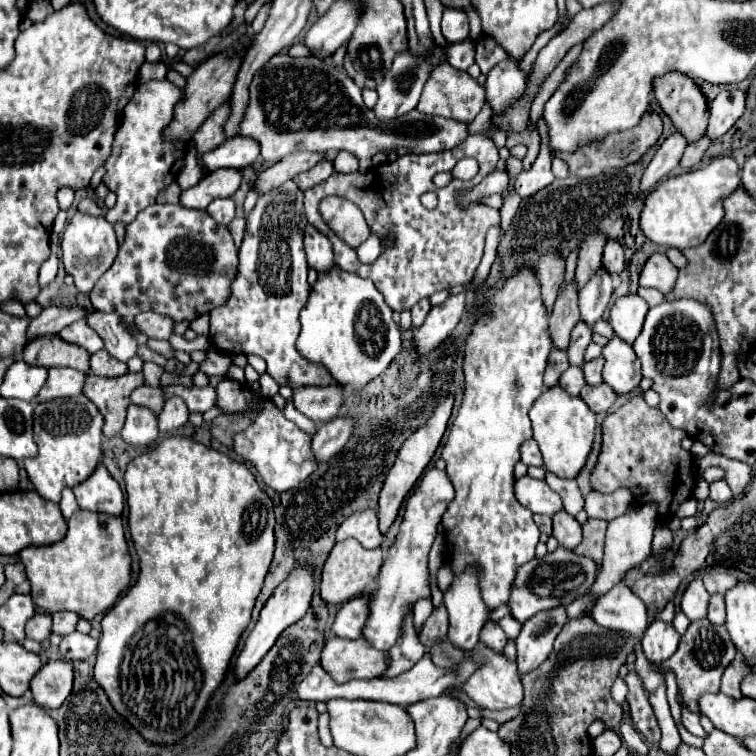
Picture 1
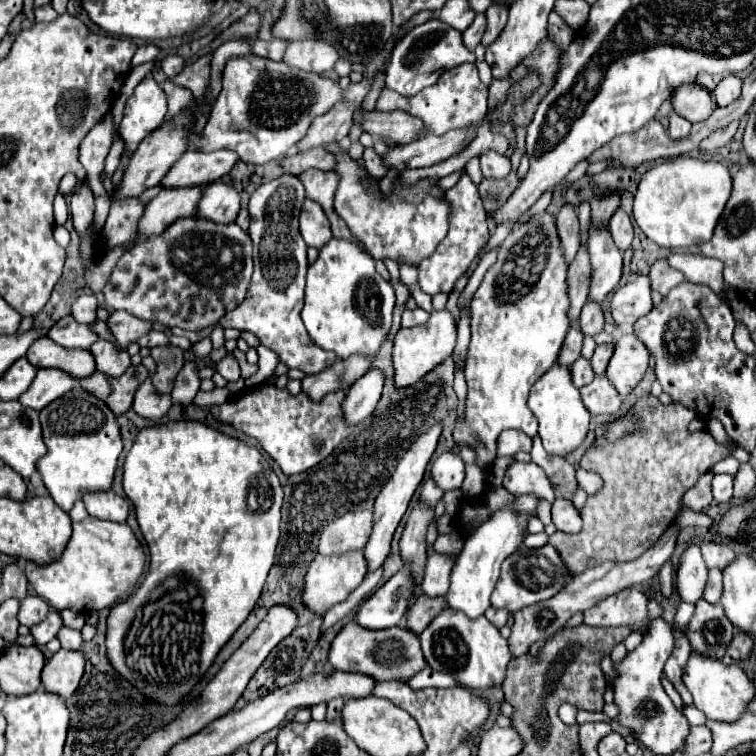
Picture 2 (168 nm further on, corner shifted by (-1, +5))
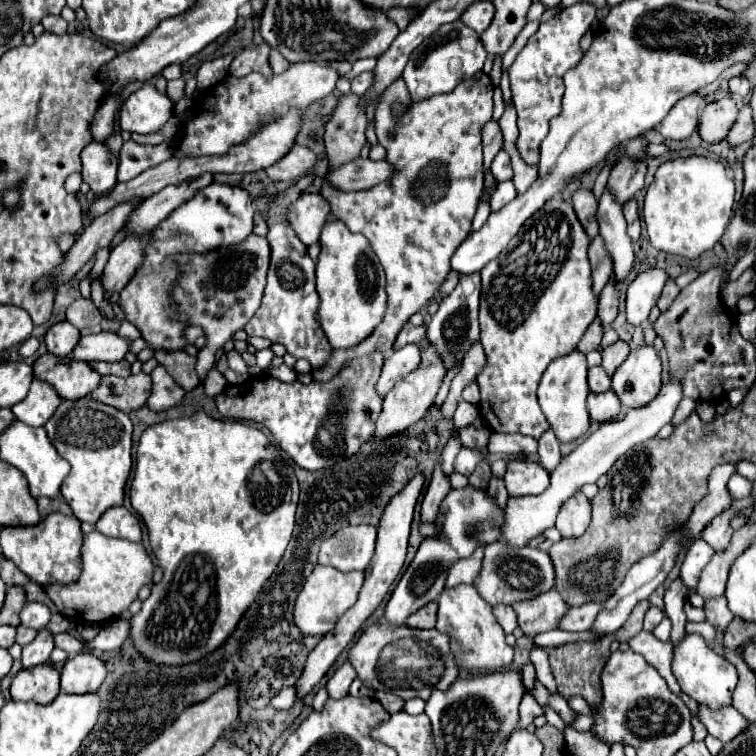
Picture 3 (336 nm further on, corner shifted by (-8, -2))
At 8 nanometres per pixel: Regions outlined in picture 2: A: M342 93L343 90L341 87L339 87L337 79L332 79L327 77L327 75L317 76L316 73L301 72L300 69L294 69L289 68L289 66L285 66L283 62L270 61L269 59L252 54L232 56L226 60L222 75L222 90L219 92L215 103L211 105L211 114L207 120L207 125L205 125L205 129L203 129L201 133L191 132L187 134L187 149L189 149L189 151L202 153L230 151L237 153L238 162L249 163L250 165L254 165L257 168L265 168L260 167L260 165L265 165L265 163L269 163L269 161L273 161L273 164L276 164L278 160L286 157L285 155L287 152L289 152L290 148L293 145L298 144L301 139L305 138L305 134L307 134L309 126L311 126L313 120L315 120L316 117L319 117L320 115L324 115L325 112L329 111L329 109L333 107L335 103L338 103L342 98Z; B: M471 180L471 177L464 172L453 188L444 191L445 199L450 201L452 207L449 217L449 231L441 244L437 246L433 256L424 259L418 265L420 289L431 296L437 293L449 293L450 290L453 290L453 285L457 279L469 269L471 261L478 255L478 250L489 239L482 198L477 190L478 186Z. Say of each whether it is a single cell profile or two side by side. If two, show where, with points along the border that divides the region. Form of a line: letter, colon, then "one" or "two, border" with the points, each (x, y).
A: one
B: one

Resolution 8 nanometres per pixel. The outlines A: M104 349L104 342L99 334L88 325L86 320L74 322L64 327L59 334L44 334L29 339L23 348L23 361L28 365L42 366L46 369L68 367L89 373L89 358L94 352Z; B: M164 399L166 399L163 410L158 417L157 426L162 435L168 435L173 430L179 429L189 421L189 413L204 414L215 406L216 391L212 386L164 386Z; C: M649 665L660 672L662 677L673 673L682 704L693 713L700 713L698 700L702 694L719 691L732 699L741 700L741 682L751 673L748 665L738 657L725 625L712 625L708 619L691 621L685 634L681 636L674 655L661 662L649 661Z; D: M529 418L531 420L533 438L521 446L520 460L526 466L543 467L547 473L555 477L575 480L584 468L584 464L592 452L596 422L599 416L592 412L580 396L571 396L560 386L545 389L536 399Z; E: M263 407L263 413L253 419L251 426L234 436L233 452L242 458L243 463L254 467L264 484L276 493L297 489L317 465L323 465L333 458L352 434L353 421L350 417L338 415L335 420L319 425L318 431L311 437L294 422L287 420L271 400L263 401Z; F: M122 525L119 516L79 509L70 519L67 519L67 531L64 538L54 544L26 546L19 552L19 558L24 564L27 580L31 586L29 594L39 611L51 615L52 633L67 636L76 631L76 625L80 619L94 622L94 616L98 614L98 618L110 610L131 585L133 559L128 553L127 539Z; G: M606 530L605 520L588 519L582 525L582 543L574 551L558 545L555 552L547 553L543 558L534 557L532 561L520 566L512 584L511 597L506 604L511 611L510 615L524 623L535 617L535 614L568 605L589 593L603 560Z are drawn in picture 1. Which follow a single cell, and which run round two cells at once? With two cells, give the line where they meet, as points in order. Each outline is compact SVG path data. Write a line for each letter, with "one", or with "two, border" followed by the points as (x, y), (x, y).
A: two, border (58, 335), (71, 343), (80, 345), (91, 354)
B: two, border (166, 400), (170, 397), (178, 396), (184, 402), (189, 412)
C: two, border (738, 657), (723, 670), (719, 690)
D: two, border (532, 439), (538, 446), (543, 466)
E: two, border (311, 437), (310, 449), (317, 464)
F: two, border (51, 615), (55, 611), (68, 610), (74, 611), (81, 618)
G: two, border (572, 551), (588, 556), (598, 567)

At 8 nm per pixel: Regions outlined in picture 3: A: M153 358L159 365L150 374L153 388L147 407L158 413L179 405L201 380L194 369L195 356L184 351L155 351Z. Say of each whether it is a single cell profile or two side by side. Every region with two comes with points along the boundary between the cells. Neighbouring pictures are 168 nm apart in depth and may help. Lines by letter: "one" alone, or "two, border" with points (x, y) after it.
A: two, border (159, 365), (172, 378), (187, 392)

